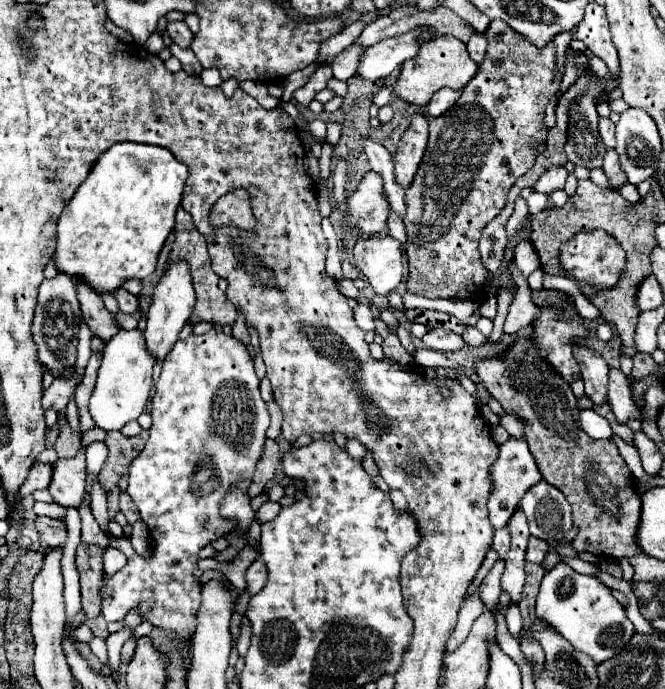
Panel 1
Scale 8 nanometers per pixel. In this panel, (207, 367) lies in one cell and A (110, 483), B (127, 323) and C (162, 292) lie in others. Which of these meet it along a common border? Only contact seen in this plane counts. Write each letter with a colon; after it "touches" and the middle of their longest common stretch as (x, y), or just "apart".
A: touches (141, 450)
B: apart
C: touches (171, 350)

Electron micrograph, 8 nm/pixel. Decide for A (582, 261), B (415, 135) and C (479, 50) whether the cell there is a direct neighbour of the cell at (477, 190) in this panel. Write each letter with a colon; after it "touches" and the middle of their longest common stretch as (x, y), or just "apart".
A: apart
B: touches (423, 154)
C: touches (486, 47)

